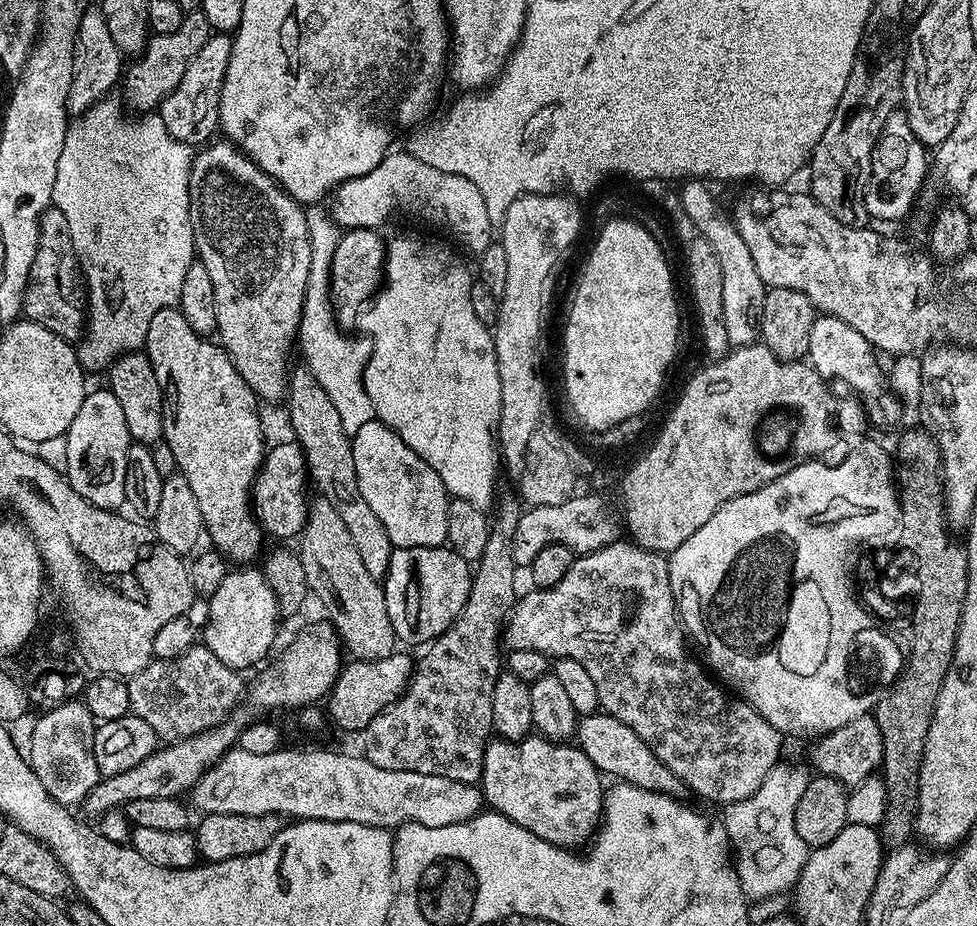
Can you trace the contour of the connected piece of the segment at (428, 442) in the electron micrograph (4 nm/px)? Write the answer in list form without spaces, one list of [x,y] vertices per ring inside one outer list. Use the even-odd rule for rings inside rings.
[[[400,236],[387,241],[384,274],[380,291],[362,316],[362,328],[364,324],[372,335],[372,352],[370,348],[364,361],[364,385],[375,419],[394,430],[394,434],[442,478],[449,497],[491,509],[497,495],[496,426],[500,423],[502,382],[498,378],[493,333],[476,313],[476,304],[472,301],[473,269],[471,272],[464,265],[463,258],[454,249],[436,240]]]

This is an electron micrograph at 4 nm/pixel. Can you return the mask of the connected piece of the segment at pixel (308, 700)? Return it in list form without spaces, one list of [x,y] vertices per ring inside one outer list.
[[[331,623],[304,628],[288,644],[288,649],[250,684],[250,696],[260,708],[296,708],[303,710],[323,701],[332,691],[342,667],[340,636]]]

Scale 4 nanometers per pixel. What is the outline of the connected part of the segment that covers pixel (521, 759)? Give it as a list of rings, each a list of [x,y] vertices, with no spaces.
[[[529,734],[522,740],[492,738],[488,741],[478,787],[491,811],[502,813],[506,818],[518,822],[518,826],[530,830],[530,834],[538,834],[538,838],[557,844],[559,848],[576,850],[587,845],[599,829],[606,791],[605,785],[600,785],[600,780],[601,773],[579,746]]]

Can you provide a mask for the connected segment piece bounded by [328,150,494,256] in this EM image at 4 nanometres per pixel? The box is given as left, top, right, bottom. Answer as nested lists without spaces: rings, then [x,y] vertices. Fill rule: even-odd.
[[[407,151],[395,152],[384,156],[382,162],[369,174],[347,180],[336,188],[330,198],[332,204],[328,206],[335,223],[346,230],[379,229],[398,211],[447,228],[473,255],[484,253],[494,242],[494,221],[487,213],[486,201],[478,186],[468,178],[447,174],[442,168],[422,162]]]

